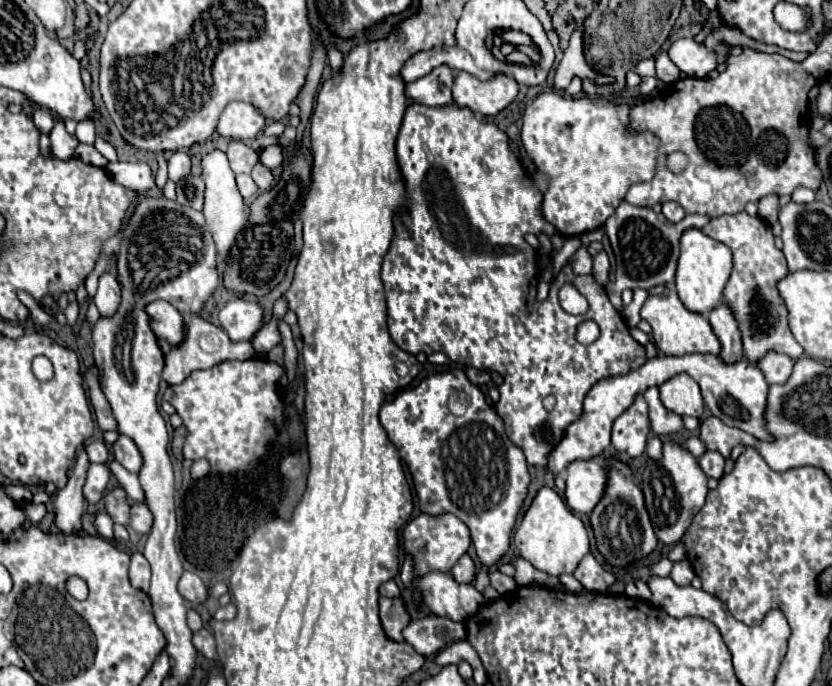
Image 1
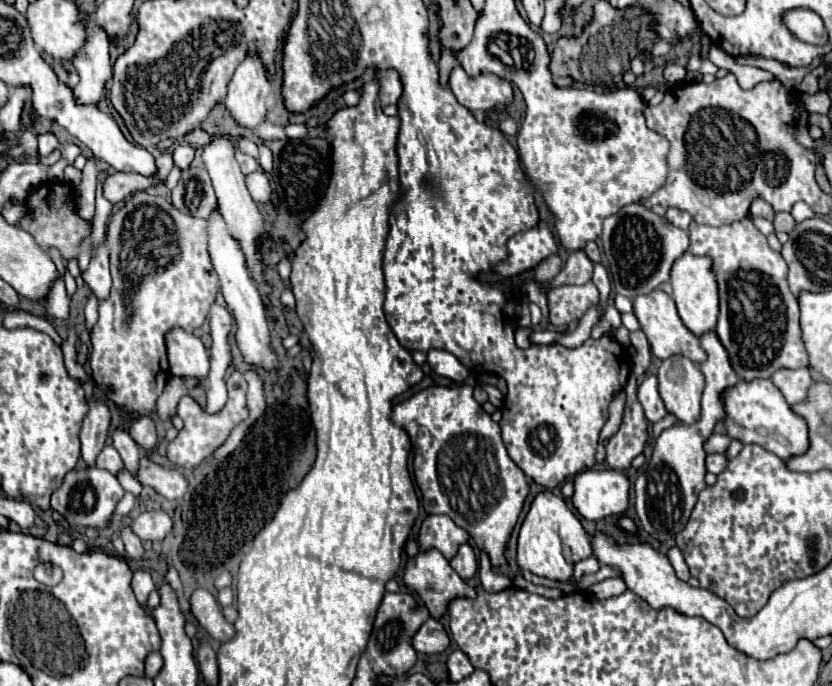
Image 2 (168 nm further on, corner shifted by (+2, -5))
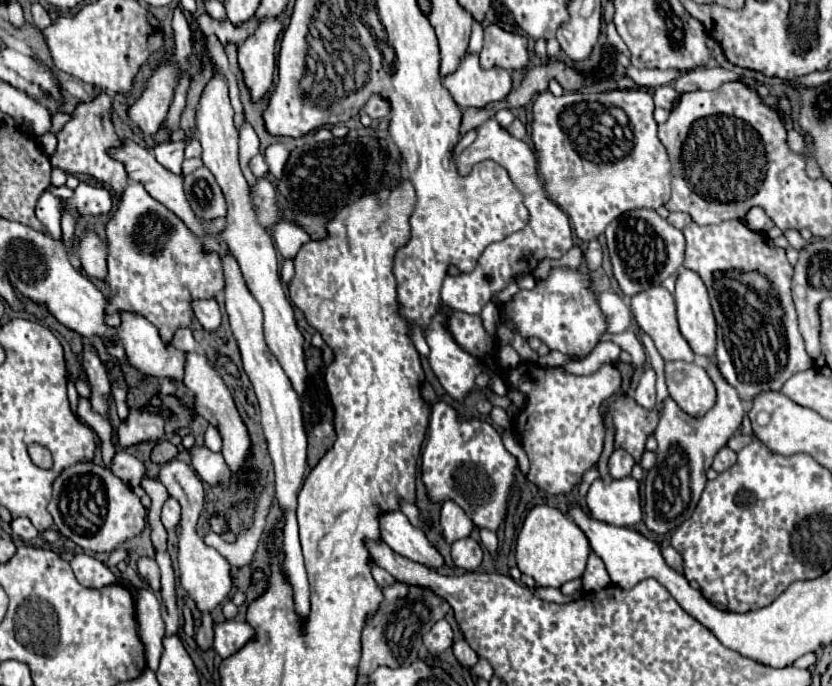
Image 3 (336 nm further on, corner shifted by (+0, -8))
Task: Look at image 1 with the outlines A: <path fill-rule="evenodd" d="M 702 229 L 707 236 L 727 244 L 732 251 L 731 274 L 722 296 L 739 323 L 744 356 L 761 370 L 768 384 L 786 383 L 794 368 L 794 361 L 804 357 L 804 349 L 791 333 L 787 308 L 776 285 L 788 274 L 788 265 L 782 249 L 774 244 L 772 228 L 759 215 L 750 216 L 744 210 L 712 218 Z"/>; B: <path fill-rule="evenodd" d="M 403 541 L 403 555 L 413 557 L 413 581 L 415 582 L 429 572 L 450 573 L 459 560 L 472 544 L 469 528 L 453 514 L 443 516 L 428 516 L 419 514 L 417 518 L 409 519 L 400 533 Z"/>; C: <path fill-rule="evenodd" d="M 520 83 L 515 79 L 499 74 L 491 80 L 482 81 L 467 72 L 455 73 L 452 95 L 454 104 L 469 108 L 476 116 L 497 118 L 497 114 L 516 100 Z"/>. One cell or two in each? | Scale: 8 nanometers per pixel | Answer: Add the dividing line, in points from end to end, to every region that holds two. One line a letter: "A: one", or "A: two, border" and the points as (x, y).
A: two, border (793, 361), (784, 353), (769, 350), (753, 362)
B: one
C: one

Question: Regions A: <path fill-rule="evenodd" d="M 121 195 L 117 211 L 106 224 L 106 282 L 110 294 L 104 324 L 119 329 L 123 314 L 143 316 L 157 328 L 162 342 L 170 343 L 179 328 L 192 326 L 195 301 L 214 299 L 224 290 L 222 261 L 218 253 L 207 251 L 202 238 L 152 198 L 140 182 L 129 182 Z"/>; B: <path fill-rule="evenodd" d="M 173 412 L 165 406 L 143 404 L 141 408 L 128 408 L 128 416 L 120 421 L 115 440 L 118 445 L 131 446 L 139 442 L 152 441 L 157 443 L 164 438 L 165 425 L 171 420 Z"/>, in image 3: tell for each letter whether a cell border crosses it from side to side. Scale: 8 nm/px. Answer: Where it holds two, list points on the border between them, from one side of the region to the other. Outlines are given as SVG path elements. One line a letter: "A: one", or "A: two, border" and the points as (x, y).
A: one
B: one

